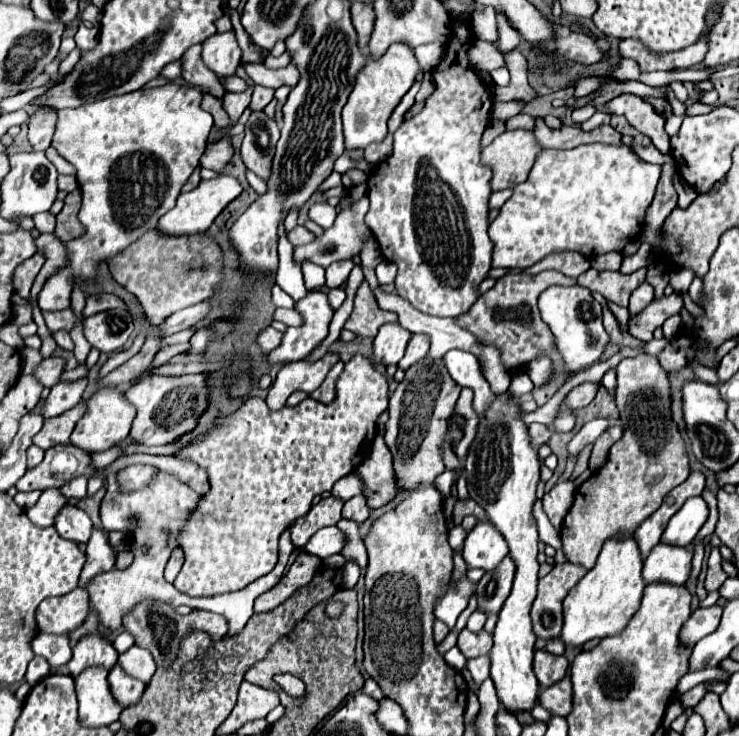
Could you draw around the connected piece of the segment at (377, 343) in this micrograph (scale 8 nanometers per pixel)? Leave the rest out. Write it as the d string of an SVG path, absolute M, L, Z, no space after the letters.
M398 323L382 325L374 339L374 361L382 365L398 365L406 351L408 339L410 331L406 331Z

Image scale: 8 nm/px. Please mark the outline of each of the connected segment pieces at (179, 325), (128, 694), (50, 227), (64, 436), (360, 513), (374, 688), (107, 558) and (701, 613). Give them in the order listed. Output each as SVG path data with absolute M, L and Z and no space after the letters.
M202 301L198 305L192 305L192 307L186 307L178 313L174 313L172 317L166 319L166 323L162 325L162 331L166 335L172 335L172 333L178 333L182 329L190 329L190 327L196 327L206 315L208 311L212 309L212 303L210 301Z
M120 663L114 669L110 669L108 681L110 681L110 687L112 687L114 697L118 699L118 703L122 707L130 707L132 703L136 703L142 697L144 687L146 687L146 683L142 683L140 679L134 679L134 677L126 675L122 671Z
M38 213L38 215L34 215L34 223L40 233L54 233L56 217L52 213Z
M78 403L74 409L66 411L60 417L48 419L44 421L42 431L34 437L34 445L38 445L40 449L50 449L54 445L70 445L70 433L76 425L76 421L84 415L86 403Z
M356 495L356 497L352 497L350 501L344 503L344 509L342 509L344 519L364 523L368 519L368 515L370 515L370 509L366 507L366 499L362 495Z
M366 679L366 683L364 683L362 691L364 691L364 693L368 693L368 695L372 695L376 701L380 701L380 699L384 699L384 697L386 697L386 695L384 695L384 691L380 689L380 685L378 685L374 679Z
M98 529L92 531L92 537L86 545L86 557L88 559L86 559L86 565L84 565L80 581L78 581L78 585L84 587L84 589L86 589L86 585L90 583L92 577L96 577L98 573L114 569L114 563L116 563L114 549L108 545L102 531L98 531Z
M712 605L708 609L696 609L680 631L678 639L682 641L682 645L692 649L702 637L714 633L718 623L720 623L720 615L722 615L720 605Z

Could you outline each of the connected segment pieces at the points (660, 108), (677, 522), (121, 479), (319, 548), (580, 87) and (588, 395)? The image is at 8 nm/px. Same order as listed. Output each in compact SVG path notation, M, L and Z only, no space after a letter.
M644 98L644 100L652 104L656 111L665 119L673 114L669 102L664 98Z
M692 497L668 521L668 527L662 533L660 541L662 543L670 543L670 545L686 547L696 537L696 533L706 523L706 519L708 519L708 505L706 505L706 501L702 497Z
M130 465L118 473L118 483L122 491L136 491L136 489L146 487L154 473L156 469L150 465Z
M322 527L314 533L314 537L302 547L304 553L312 553L318 559L326 559L330 555L336 555L342 551L346 539L338 527Z
M597 77L581 79L575 87L576 97L585 97L596 90L605 82L605 79L599 79Z
M582 383L578 387L574 387L568 395L566 395L566 405L570 409L582 409L586 407L594 397L596 397L596 391L598 391L598 383Z

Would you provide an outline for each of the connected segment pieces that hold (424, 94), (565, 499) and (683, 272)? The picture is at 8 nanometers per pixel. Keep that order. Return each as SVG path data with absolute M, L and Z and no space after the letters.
M424 73L424 79L422 79L422 85L420 85L420 93L416 95L416 101L426 101L432 91L434 91L432 75L430 75L430 73Z
M560 481L542 499L544 511L556 529L562 527L562 521L572 505L572 499L574 499L574 491L576 491L574 481Z
M680 269L678 271L671 271L669 284L673 287L676 292L687 291L692 279L695 275L690 269Z

